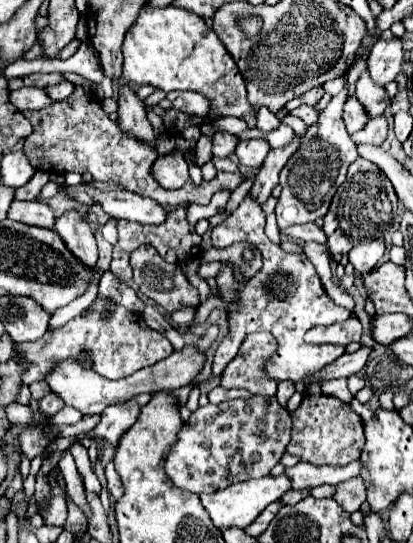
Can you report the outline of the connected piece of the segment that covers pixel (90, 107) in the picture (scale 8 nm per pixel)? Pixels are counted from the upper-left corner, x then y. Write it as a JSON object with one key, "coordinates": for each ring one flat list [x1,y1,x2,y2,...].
{"coordinates":[[76,86,74,92,58,104,52,104,39,111,25,110,23,114,32,124,32,134,24,142,24,152,30,164,42,172,56,172,56,174,90,172,98,182,118,182,122,188,138,192,140,196,148,196,160,202,162,206,210,204,214,192,222,188,228,188,232,192,244,180,240,172,234,174,218,172,214,180,202,182,200,186,188,180,184,188,176,190,158,188,158,182,154,182,150,176,150,164,154,164,158,152,148,142,142,142,132,134,124,132,118,126,118,122,110,120,108,114,98,104,96,94,84,90,82,86]]}

